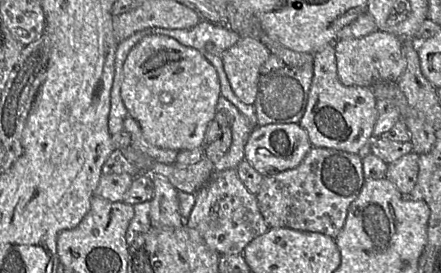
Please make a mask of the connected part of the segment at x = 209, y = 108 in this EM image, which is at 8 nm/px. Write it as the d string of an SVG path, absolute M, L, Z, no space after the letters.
M149 34L145 36L133 49L129 52L123 68L122 80L120 85L120 96L127 109L128 116L137 121L141 128L142 137L145 141L155 147L175 151L190 151L195 148L205 146L205 132L208 124L214 120L216 113L216 105L221 97L220 81L217 70L209 62L209 60L197 49L185 46L174 38L160 34Z

